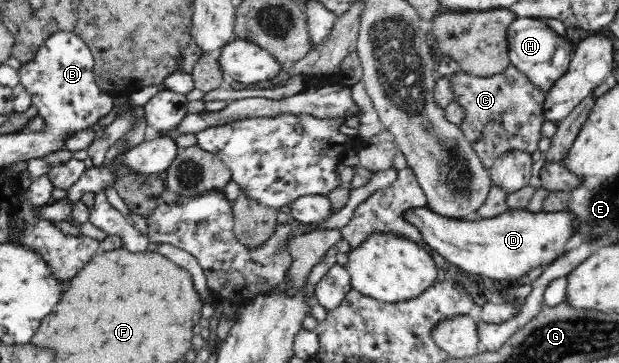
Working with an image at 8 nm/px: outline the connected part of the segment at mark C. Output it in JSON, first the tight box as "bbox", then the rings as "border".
{"bbox":[448,66,547,170],"border":[[[514,66],[488,77],[469,75],[461,70],[448,77],[453,103],[463,109],[462,121],[458,124],[463,136],[474,148],[482,165],[489,170],[504,152],[517,149],[537,156],[541,128],[547,120],[545,115],[546,95],[537,90],[527,77]]]}

